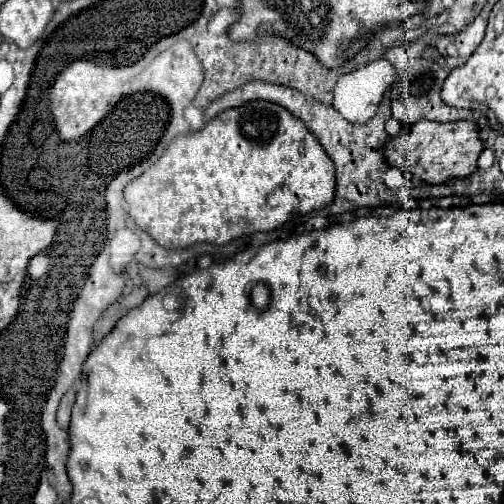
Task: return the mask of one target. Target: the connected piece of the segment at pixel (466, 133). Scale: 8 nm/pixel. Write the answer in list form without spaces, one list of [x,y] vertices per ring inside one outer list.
[[[420,119],[406,135],[396,135],[386,143],[386,161],[400,167],[404,173],[416,175],[426,183],[444,183],[454,177],[468,177],[476,171],[476,161],[484,149],[474,121],[438,123]]]

